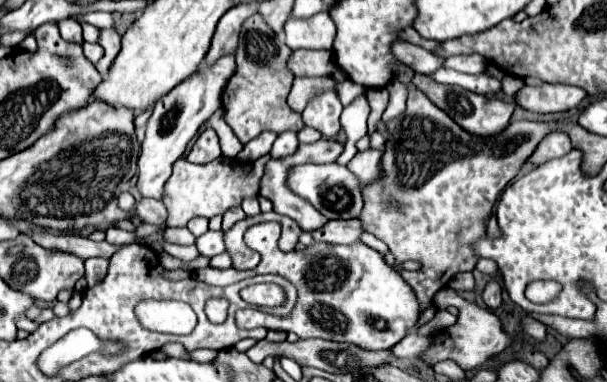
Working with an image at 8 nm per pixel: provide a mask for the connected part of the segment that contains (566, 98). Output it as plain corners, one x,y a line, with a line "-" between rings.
545,84
541,88
523,86
515,94
515,102
531,112
567,112
577,108
587,96
585,90
565,84

